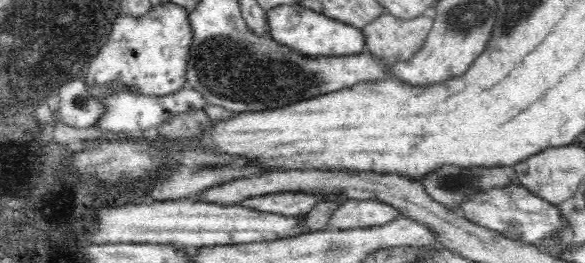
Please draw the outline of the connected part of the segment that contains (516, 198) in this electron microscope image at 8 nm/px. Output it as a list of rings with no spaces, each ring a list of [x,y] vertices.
[[[520,182],[474,194],[470,200],[466,198],[462,202],[462,210],[459,213],[480,227],[499,232],[512,240],[530,244],[538,244],[543,238],[549,237],[565,225],[560,206],[552,205],[534,196],[524,186],[521,186]]]

